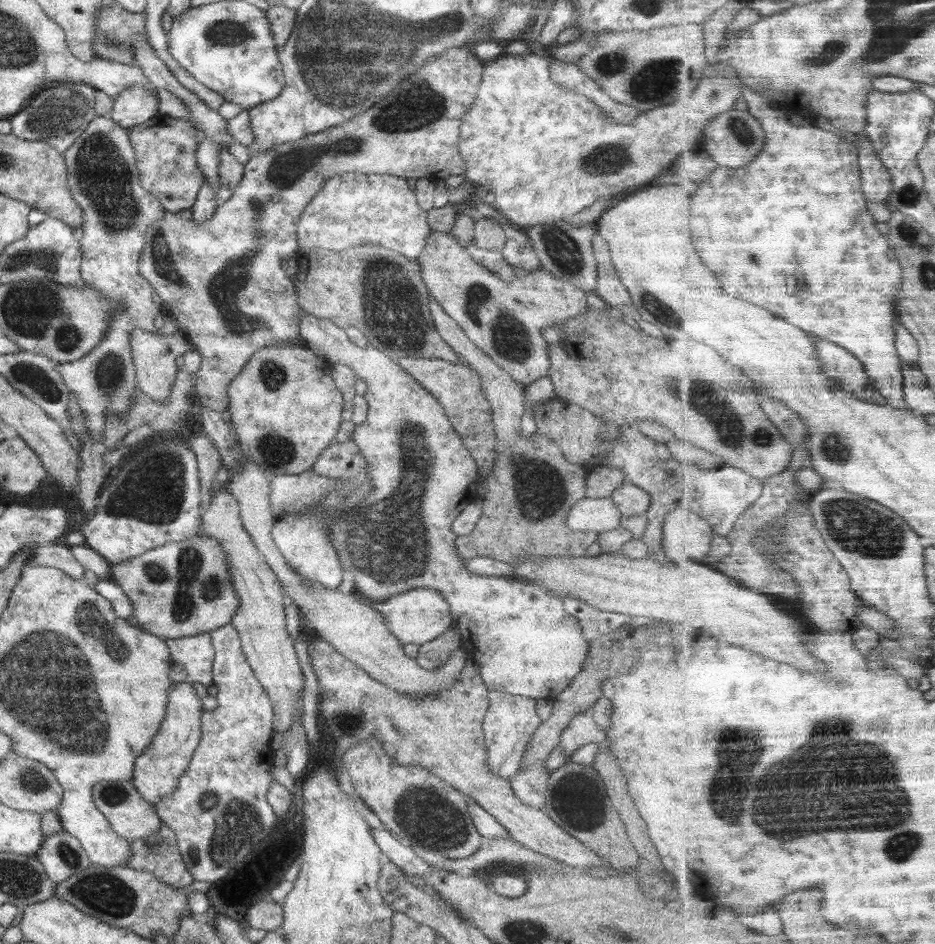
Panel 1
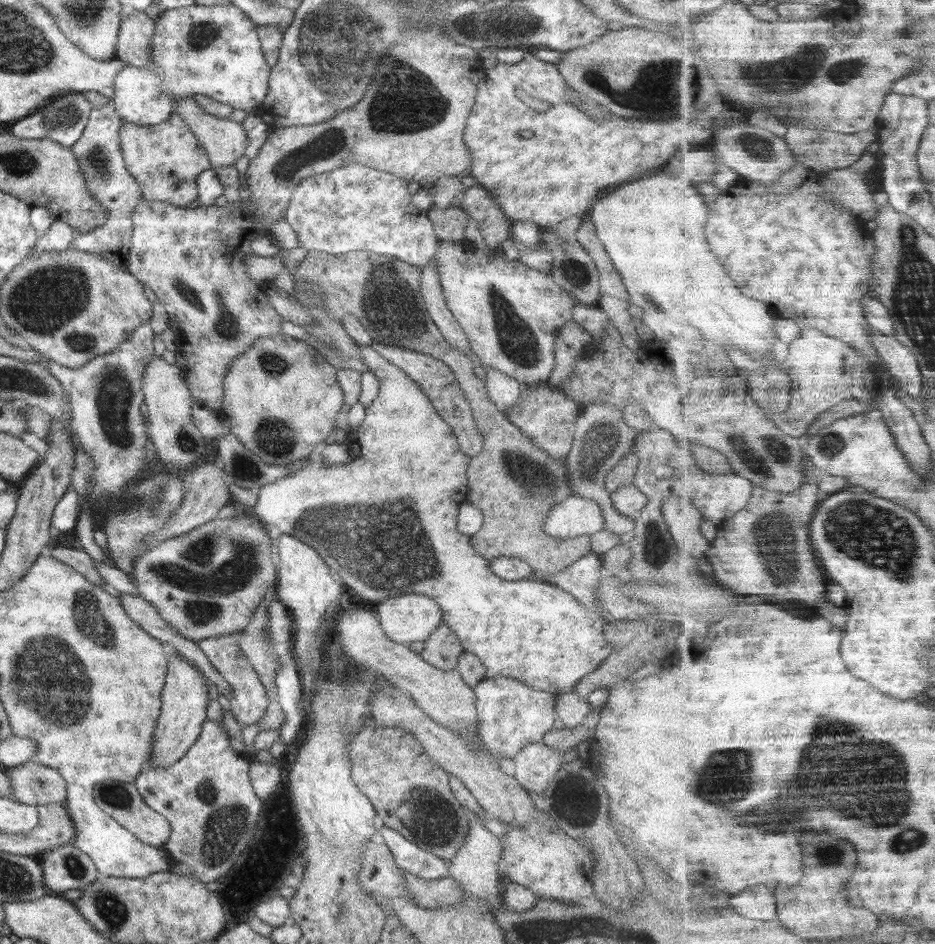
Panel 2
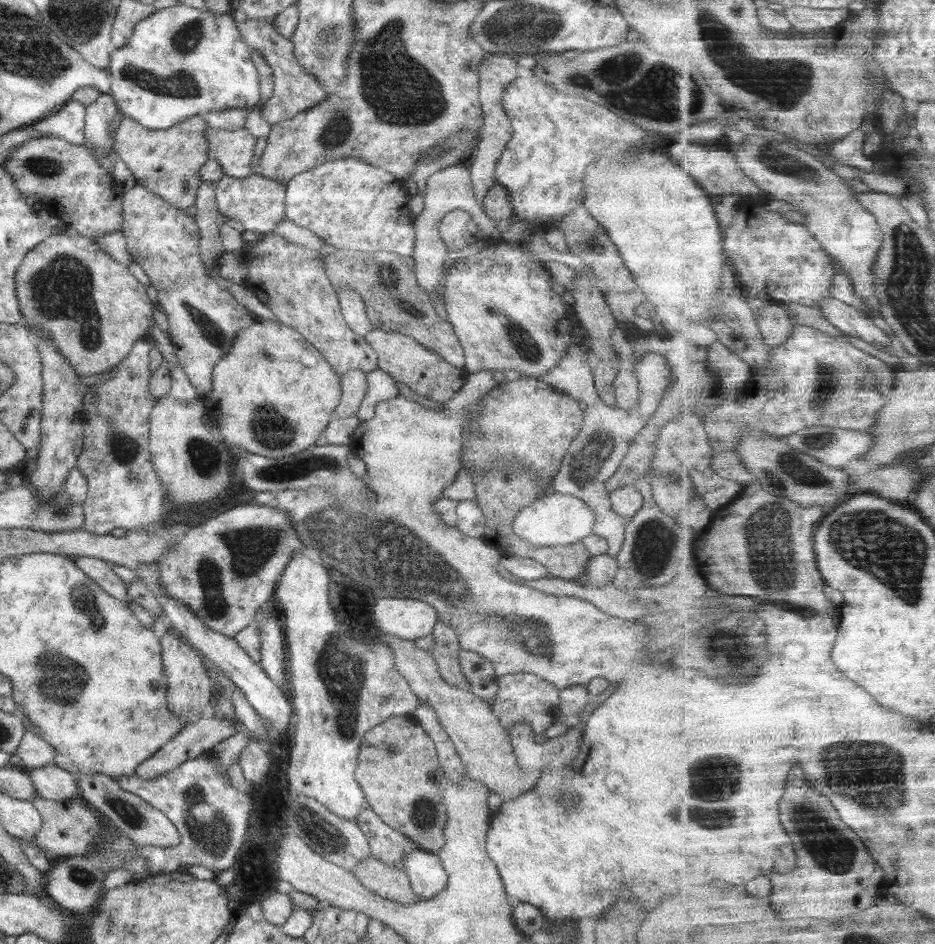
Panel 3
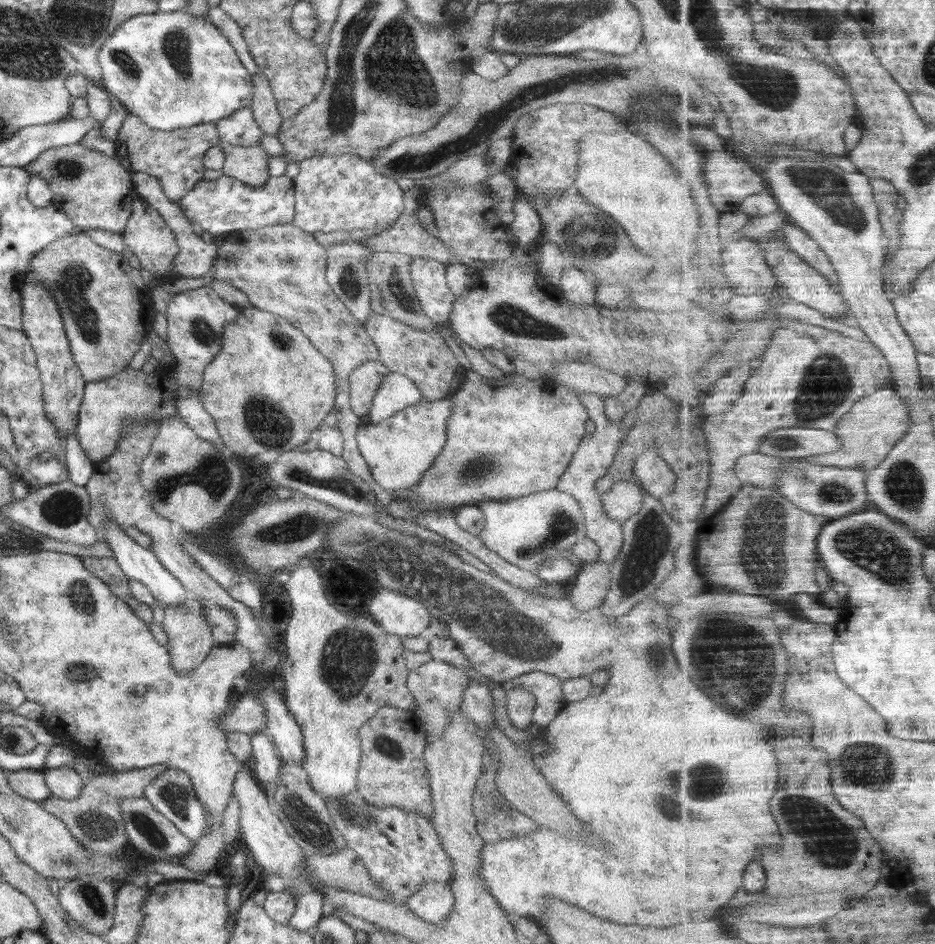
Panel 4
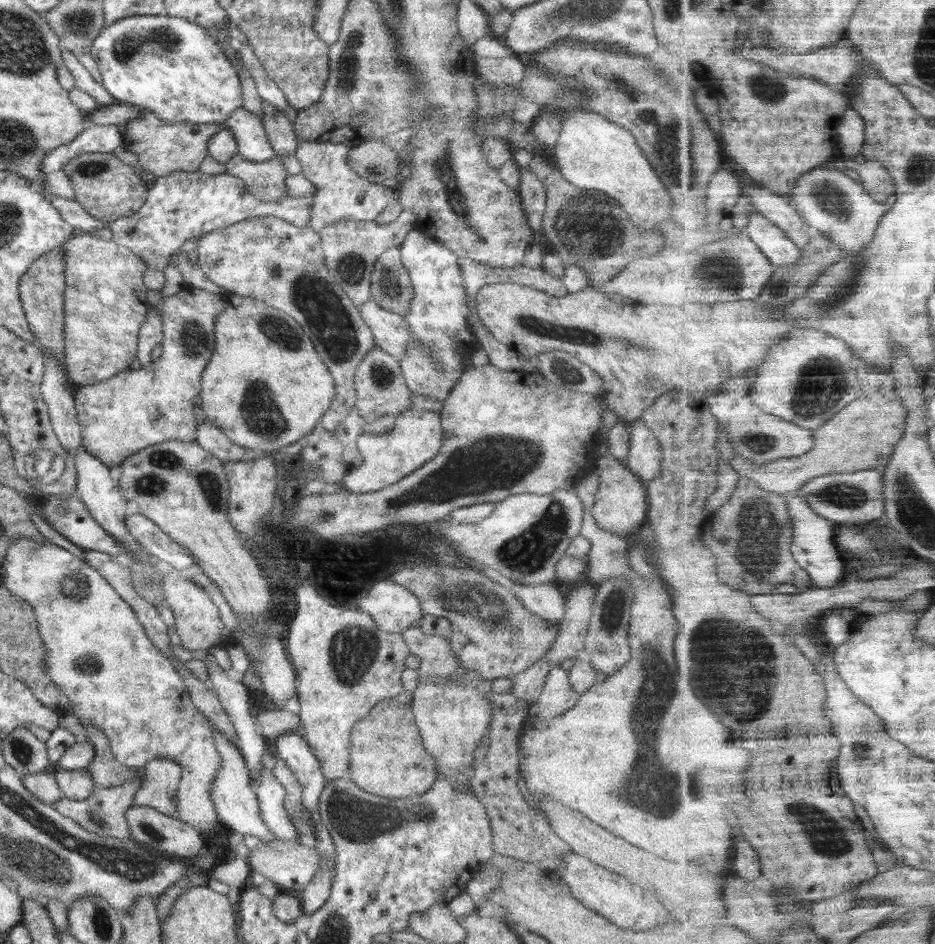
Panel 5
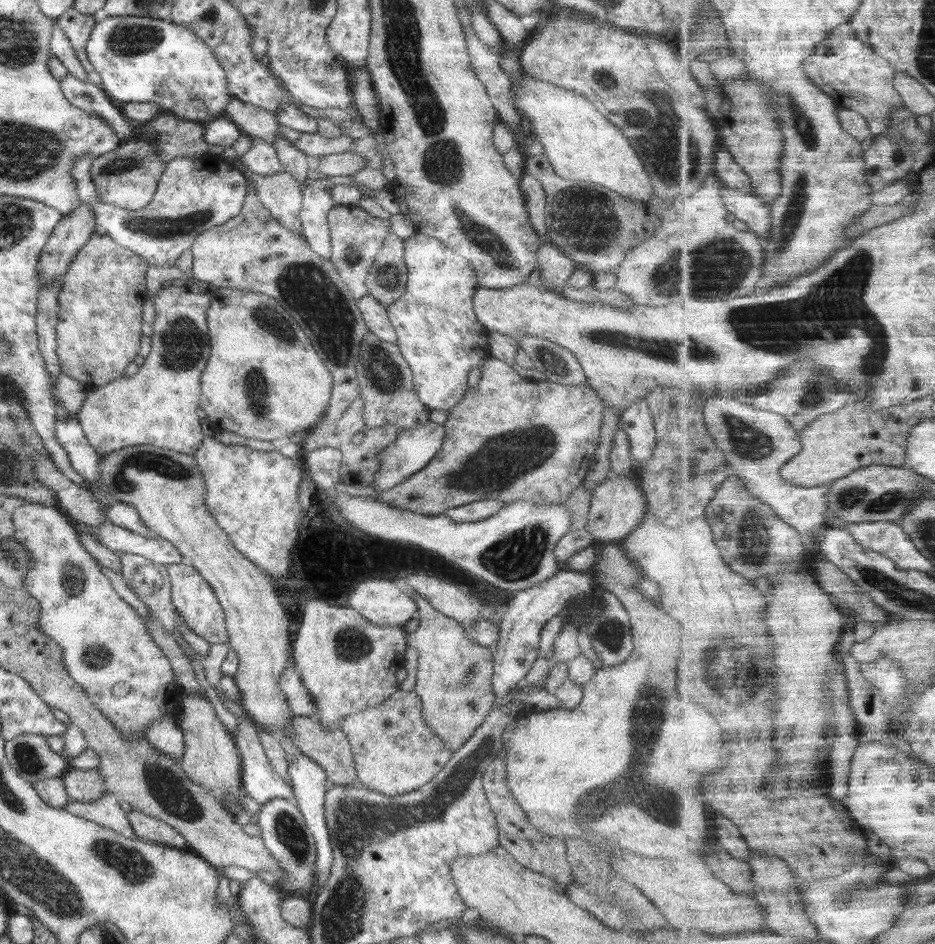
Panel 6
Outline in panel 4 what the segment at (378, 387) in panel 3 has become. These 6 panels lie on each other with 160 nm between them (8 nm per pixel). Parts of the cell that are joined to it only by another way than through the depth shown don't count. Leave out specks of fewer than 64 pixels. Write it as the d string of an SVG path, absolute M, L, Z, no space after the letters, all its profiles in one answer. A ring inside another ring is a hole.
M398 373L388 374L376 391L372 408L365 417L370 423L377 423L390 418L406 406L422 401L422 393L406 376Z

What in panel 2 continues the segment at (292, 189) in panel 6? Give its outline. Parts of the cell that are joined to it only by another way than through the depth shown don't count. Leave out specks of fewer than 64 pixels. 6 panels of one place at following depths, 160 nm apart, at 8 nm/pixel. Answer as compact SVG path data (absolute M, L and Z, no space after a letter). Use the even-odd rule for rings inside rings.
M192 97L178 99L173 102L173 112L178 113L180 118L188 125L194 137L203 146L207 157L216 169L221 166L232 166L245 155L246 146L250 139L246 137L244 127L229 118L218 118L208 114Z

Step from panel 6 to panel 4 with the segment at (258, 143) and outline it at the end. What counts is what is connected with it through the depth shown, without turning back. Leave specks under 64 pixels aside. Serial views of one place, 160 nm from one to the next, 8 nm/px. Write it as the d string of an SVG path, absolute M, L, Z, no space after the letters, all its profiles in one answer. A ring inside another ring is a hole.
M242 107L230 116L215 122L220 143L230 143L234 146L260 146L263 130L253 117L251 107Z

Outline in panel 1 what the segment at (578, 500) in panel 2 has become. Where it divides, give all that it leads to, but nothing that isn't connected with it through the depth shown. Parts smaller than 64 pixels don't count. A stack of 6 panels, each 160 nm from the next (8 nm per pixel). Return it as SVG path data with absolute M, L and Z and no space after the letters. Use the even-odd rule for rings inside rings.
M584 497L575 502L567 516L570 530L586 533L603 533L620 525L621 512L610 497Z

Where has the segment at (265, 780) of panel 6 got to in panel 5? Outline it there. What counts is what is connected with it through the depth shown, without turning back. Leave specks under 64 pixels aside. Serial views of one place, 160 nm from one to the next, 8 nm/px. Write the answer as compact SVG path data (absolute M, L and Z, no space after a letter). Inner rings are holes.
M204 650L198 654L202 657L202 660L207 664L209 670L209 680L212 690L218 696L223 709L226 714L230 717L234 728L236 729L237 740L236 744L244 757L246 766L248 767L249 773L251 774L252 780L256 780L257 776L261 773L264 768L262 765L262 756L264 756L265 748L265 737L261 734L261 729L256 722L254 709L250 704L250 698L248 697L248 688L246 685L242 685L240 682L234 682L228 678L227 673L216 663L216 659L208 650Z

